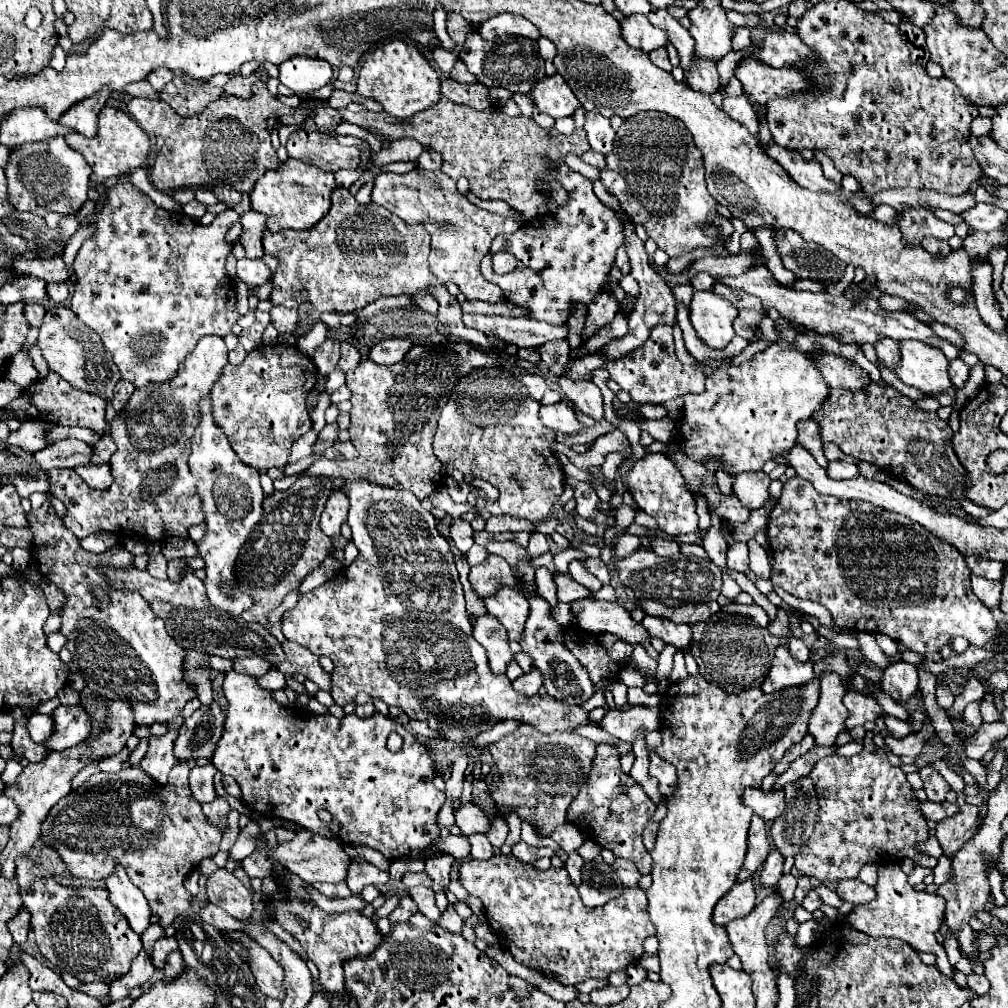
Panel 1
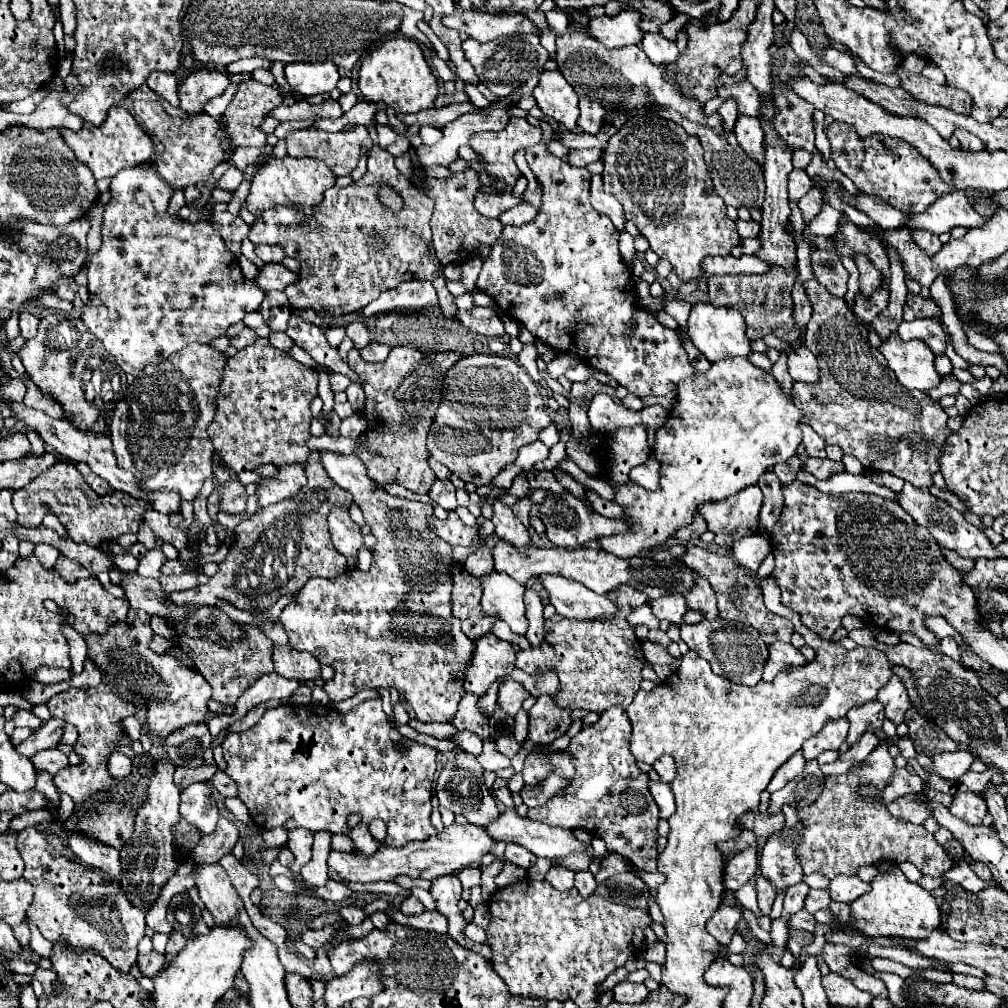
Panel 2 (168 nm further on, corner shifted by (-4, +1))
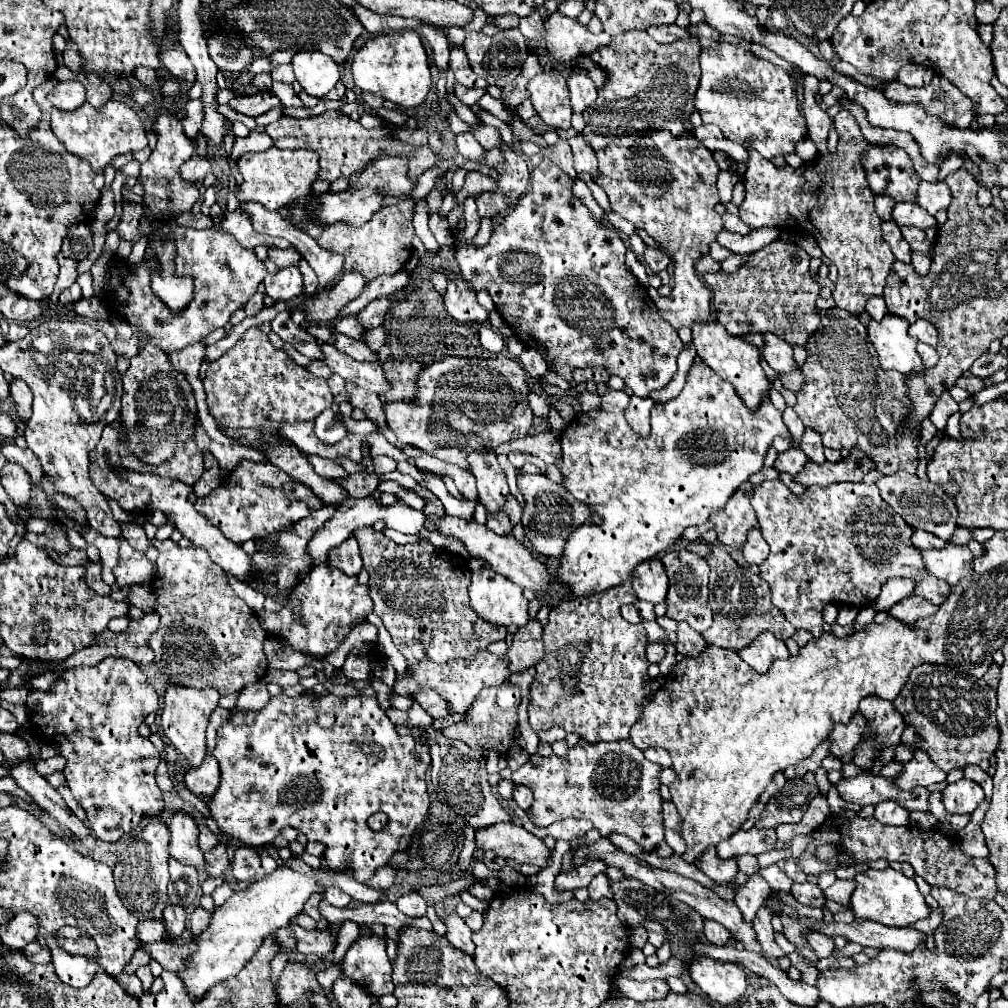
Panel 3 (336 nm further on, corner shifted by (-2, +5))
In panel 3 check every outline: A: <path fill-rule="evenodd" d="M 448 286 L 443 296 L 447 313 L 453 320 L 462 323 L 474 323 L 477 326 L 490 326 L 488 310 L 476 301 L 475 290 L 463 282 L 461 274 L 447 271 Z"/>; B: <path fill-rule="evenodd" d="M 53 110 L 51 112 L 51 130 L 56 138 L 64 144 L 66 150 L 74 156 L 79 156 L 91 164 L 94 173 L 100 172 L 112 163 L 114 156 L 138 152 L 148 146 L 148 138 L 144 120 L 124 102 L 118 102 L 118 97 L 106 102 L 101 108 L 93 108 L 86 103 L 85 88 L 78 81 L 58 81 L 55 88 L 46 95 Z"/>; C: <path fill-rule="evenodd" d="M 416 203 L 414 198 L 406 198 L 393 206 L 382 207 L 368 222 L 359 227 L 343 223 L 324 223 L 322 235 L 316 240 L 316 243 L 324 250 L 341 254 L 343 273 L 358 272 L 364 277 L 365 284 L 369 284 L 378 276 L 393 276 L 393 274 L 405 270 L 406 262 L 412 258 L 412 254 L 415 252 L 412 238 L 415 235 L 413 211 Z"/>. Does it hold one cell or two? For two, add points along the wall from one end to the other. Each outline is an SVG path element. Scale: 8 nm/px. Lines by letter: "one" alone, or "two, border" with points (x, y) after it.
A: one
B: two, border (85, 103), (82, 103), (72, 112), (53, 109)
C: one

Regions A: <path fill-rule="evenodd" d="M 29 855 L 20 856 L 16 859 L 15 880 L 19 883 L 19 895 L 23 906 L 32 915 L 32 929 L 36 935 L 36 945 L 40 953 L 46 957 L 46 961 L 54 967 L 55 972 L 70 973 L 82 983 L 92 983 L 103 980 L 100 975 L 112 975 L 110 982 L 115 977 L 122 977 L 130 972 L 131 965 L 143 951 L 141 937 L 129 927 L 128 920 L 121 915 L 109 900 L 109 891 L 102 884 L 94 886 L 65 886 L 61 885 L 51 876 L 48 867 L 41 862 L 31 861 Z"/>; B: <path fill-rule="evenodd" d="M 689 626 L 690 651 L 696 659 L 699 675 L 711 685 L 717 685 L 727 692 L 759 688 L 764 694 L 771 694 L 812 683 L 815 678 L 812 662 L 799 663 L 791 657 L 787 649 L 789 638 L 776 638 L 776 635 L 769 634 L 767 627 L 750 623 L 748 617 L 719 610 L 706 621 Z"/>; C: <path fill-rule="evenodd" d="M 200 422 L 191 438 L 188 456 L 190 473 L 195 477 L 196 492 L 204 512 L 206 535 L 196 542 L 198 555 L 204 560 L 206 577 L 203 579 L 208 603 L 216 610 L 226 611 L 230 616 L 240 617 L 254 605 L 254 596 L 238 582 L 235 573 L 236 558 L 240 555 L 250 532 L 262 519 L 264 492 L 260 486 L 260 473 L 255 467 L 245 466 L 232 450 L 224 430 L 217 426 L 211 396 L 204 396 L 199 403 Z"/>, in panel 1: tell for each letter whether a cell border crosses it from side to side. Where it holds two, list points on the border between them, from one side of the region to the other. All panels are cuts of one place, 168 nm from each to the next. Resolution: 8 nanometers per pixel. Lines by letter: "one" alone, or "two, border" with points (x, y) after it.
A: one
B: two, border (786, 647), (779, 645), (775, 649), (771, 665), (759, 687)
C: one

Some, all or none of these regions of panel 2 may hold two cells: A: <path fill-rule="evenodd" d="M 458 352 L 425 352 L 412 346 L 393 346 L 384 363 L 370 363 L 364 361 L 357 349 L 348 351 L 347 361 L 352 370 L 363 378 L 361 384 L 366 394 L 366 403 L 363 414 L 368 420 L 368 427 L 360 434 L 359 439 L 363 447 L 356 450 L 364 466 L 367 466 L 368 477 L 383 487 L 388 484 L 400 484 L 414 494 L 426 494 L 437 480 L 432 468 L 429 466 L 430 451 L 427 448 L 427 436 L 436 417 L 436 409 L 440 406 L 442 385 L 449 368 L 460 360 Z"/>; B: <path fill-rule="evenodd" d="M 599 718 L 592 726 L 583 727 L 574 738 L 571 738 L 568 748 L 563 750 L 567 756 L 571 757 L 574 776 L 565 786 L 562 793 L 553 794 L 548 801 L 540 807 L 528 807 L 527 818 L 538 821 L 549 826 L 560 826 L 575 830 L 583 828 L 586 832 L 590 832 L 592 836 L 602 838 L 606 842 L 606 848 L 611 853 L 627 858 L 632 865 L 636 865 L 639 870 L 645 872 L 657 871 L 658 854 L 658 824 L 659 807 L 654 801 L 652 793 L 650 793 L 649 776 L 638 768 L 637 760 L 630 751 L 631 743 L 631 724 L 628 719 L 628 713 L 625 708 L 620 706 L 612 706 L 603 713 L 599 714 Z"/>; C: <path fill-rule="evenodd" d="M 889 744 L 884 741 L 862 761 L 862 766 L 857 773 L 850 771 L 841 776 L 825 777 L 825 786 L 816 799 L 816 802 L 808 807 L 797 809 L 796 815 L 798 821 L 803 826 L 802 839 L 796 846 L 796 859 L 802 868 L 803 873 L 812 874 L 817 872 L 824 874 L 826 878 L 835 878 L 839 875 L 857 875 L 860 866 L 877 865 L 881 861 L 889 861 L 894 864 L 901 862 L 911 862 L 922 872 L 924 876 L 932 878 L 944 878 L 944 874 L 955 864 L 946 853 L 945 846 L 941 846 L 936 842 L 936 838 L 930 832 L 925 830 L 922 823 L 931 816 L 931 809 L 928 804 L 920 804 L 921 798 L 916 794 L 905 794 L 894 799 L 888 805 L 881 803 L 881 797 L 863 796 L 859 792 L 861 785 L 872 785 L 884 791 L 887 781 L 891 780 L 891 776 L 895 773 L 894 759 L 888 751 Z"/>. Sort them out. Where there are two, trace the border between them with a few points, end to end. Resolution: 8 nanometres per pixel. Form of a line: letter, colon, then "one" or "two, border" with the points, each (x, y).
A: one
B: one
C: two, border (887, 805), (887, 811), (894, 817), (921, 825)

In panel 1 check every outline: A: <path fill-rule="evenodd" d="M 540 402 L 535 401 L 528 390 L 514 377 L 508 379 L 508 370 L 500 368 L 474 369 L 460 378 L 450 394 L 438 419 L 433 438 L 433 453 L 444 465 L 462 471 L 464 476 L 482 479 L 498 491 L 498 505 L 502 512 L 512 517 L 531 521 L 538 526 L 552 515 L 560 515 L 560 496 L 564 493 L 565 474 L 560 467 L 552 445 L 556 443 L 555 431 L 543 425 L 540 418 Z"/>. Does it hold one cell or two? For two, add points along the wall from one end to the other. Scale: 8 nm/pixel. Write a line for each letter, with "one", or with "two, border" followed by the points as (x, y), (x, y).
A: one

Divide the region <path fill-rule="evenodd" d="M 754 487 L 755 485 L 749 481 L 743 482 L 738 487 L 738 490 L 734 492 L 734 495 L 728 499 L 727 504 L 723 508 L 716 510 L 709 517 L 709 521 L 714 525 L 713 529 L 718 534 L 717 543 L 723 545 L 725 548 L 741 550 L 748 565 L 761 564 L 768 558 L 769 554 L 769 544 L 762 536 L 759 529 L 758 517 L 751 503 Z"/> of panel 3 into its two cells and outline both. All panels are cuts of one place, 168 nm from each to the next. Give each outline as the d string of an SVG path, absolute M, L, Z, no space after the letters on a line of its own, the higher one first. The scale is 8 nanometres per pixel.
M749 481L743 482L727 504L709 517L718 534L717 543L725 548L741 550L750 530L759 528L758 517L751 503L754 487Z
M759 528L750 530L746 543L742 546L741 552L748 565L759 565L768 558L769 544L764 540Z

